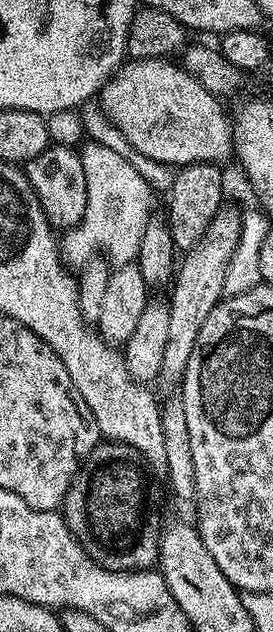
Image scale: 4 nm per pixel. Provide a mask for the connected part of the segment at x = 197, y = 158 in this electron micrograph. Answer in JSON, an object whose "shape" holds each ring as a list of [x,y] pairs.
{"shape":[[[129,59],[127,63],[121,67],[120,71],[100,89],[98,93],[99,107],[103,108],[104,115],[114,125],[118,126],[118,130],[122,130],[122,138],[126,138],[126,142],[130,142],[133,152],[138,154],[146,154],[148,160],[153,160],[159,164],[169,166],[183,166],[185,164],[214,164],[219,165],[220,160],[224,160],[227,156],[231,157],[234,152],[234,141],[232,139],[233,121],[224,113],[221,97],[210,94],[210,90],[206,90],[206,86],[202,86],[202,82],[195,80],[190,73],[185,70],[179,63],[173,62],[171,59],[163,60],[134,60]]]}

